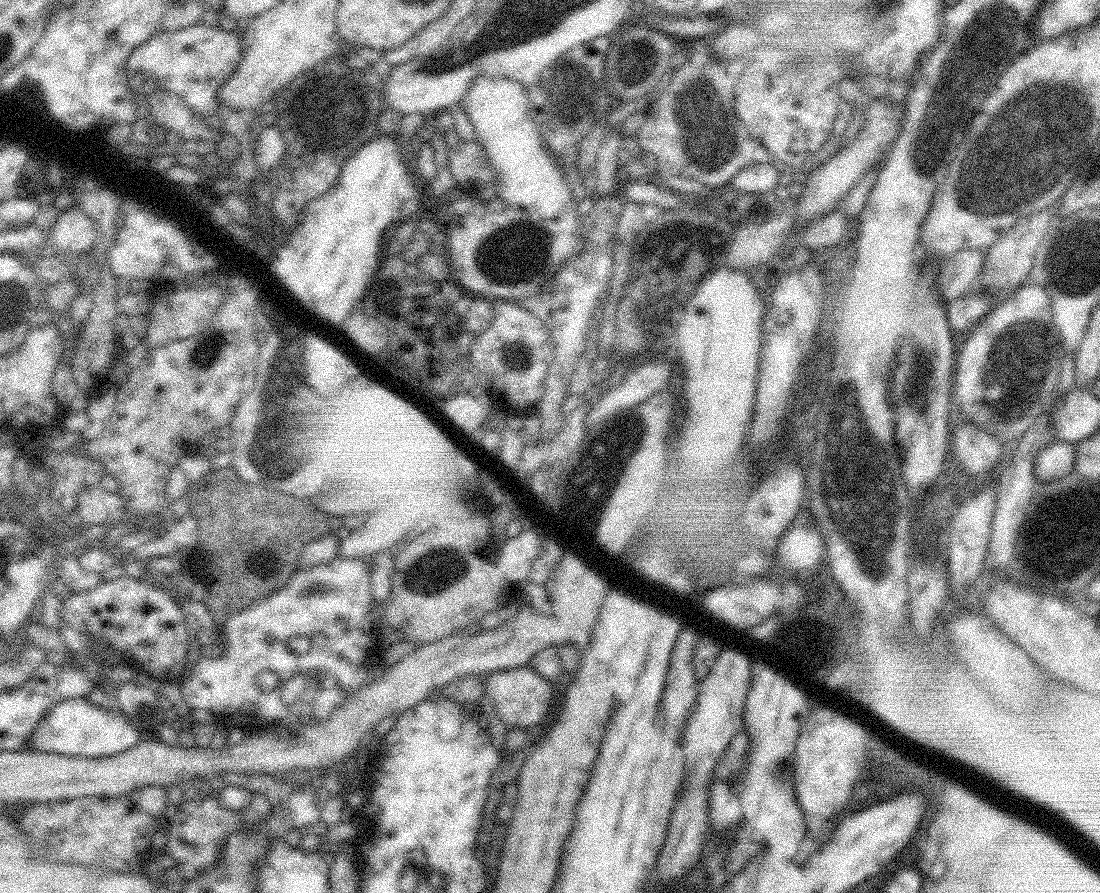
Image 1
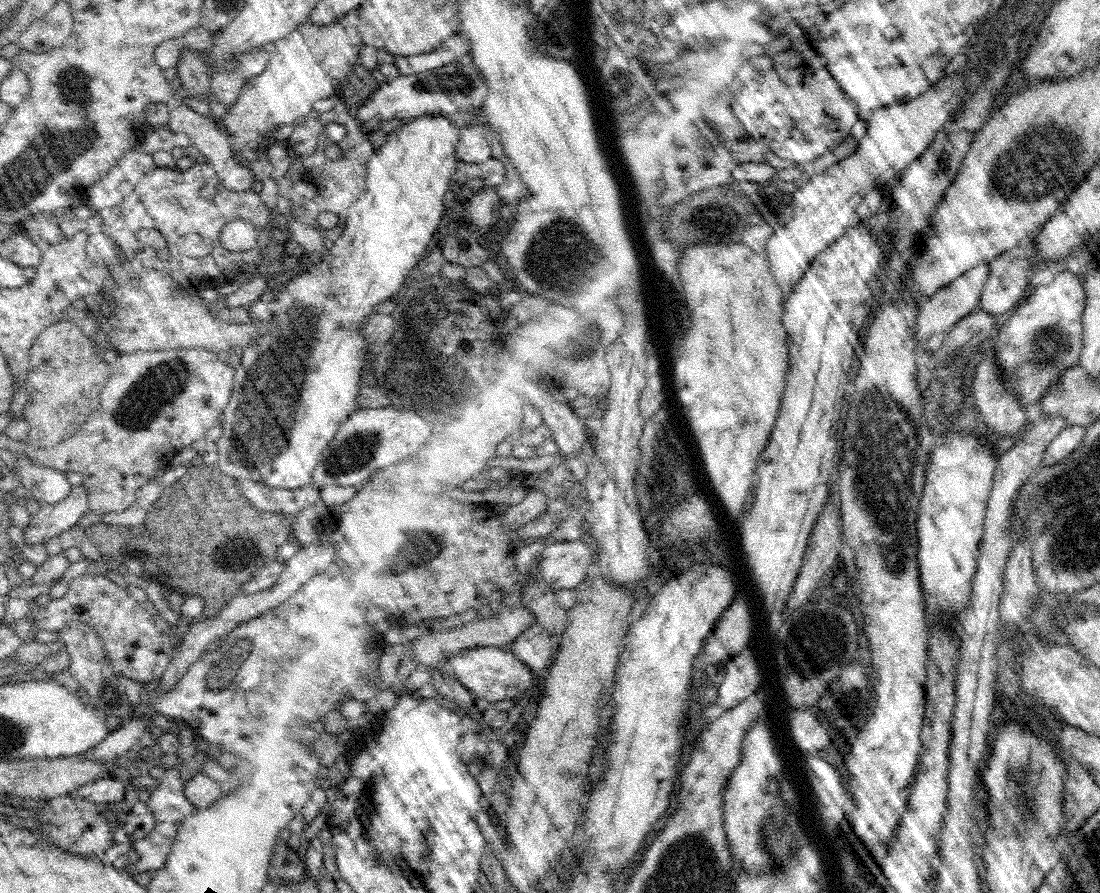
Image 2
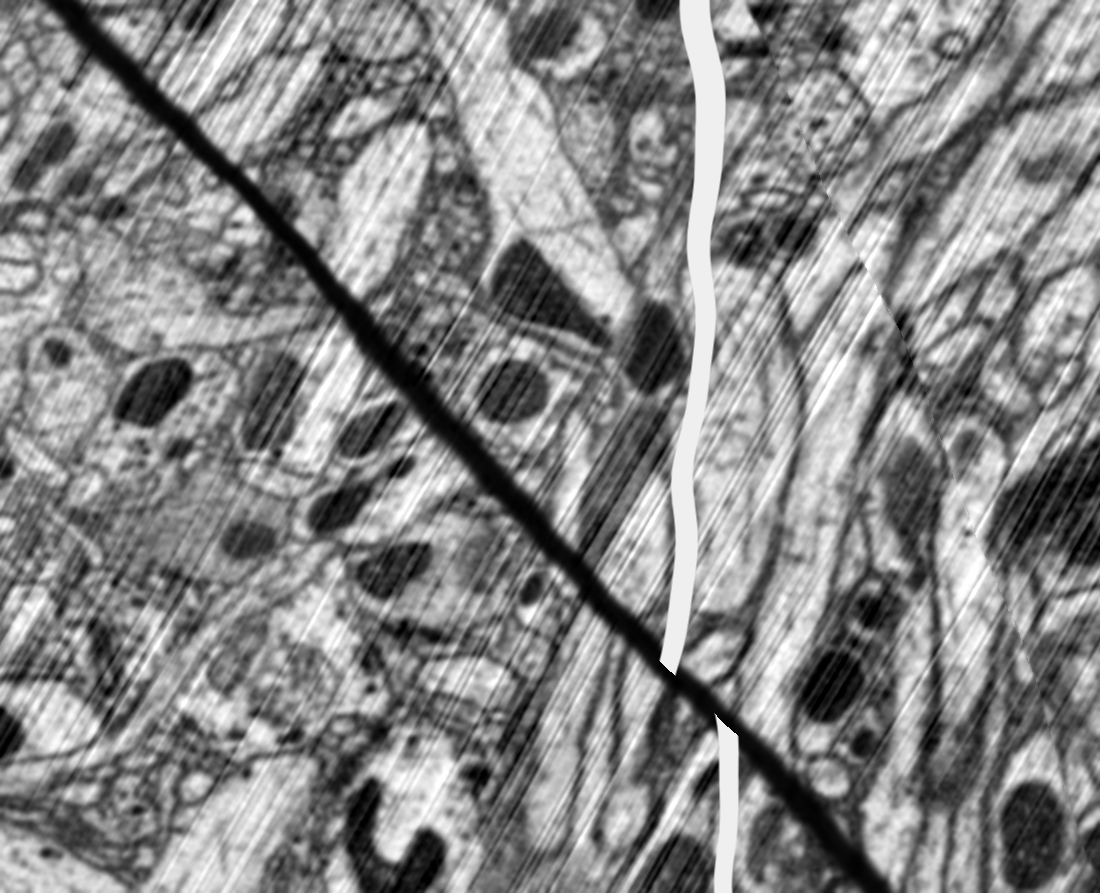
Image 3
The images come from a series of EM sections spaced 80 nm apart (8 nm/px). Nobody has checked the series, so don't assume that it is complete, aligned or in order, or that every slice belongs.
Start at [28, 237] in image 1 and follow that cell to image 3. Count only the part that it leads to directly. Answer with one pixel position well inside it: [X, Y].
[21, 279]

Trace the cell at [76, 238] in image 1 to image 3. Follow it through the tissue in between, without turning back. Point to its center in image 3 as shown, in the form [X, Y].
[11, 245]

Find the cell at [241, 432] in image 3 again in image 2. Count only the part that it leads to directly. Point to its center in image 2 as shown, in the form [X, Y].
[293, 391]

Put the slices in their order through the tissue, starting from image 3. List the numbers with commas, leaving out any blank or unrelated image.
3, 2, 1

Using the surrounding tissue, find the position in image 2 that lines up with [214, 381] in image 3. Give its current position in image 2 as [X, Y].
[209, 386]

